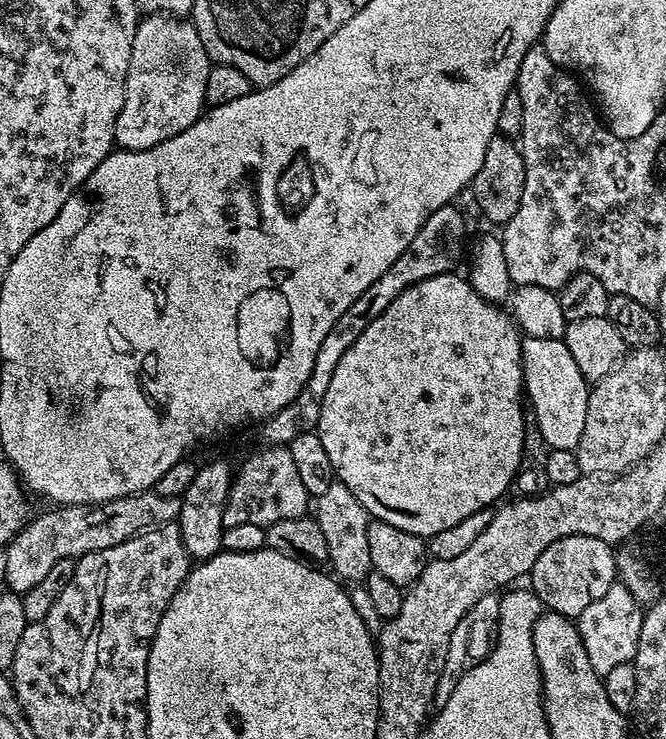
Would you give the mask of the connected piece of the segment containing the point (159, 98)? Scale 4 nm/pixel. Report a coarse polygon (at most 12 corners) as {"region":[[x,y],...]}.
{"region":[[191,19],[136,25],[114,144],[150,150],[206,108]]}

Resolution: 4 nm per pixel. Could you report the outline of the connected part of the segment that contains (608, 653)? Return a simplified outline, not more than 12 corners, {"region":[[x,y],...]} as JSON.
{"region":[[617,580],[576,625],[601,678],[635,661],[641,605]]}

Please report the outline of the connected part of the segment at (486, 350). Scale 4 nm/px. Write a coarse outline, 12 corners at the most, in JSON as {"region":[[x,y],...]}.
{"region":[[463,275],[402,290],[315,432],[427,538],[513,487],[522,332]]}

